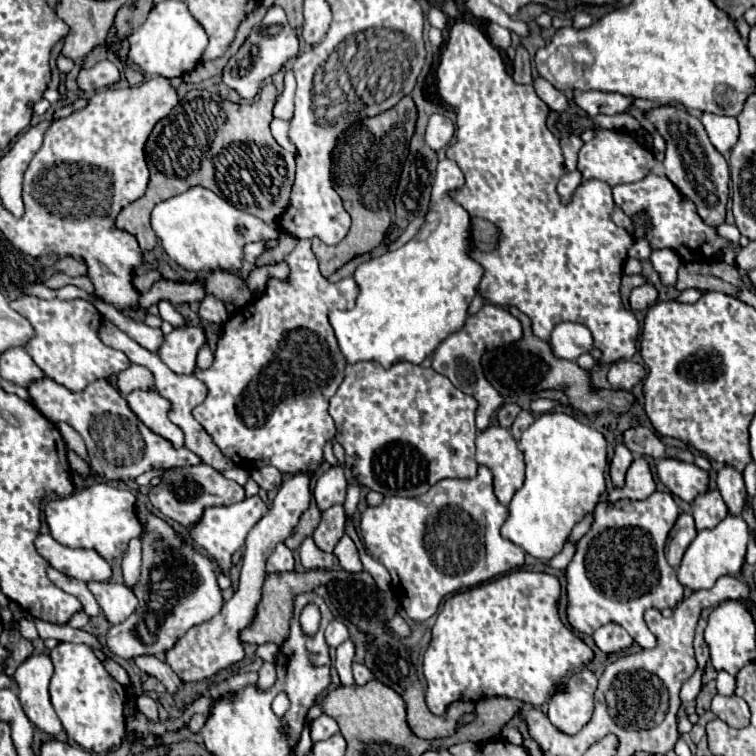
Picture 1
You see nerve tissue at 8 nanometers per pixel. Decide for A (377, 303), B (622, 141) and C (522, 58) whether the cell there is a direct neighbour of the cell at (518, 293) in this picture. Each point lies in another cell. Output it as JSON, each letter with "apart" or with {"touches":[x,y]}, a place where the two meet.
{"A":{"touches":[460,187]},"B":{"touches":[600,180]},"C":{"touches":[516,81]}}

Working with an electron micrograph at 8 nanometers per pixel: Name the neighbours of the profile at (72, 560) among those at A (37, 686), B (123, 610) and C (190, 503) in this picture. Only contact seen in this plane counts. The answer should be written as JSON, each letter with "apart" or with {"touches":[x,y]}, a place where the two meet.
{"A":"apart","B":{"touches":[97,581]},"C":"apart"}

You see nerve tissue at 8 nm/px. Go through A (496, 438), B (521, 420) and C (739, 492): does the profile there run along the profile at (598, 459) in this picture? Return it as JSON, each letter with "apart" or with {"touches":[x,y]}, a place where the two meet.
{"A":{"touches":[524,471]},"B":{"touches":[525,428]},"C":"apart"}

